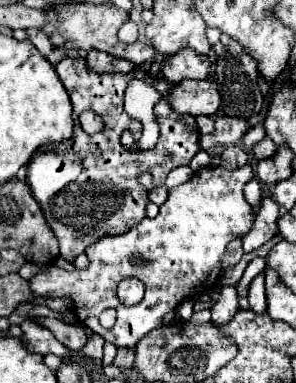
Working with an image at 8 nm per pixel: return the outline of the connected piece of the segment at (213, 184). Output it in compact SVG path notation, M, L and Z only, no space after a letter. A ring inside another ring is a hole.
M250 163L238 169L202 167L190 181L170 189L168 201L160 207L156 219L146 217L128 233L114 237L106 235L86 247L86 255L90 259L90 267L86 271L70 273L60 267L50 267L32 277L30 287L36 295L70 297L74 301L74 311L84 325L90 323L92 331L100 333L116 347L134 349L144 335L164 325L164 315L174 311L180 301L214 289L222 273L222 257L228 243L246 235L254 225L252 207L244 199L244 185L252 179L254 169ZM130 257L146 257L150 263L146 267L134 267ZM128 277L140 279L146 287L144 299L134 307L124 307L116 299L118 283ZM108 307L118 311L116 325L112 329L104 329L98 323L98 315Z

